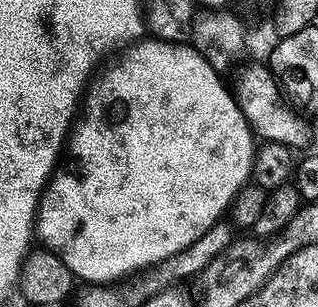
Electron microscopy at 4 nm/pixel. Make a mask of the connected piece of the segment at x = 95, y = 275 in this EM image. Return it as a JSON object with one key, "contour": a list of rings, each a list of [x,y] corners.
{"contour":[[[138,39],[124,50],[125,54],[102,75],[101,81],[94,80],[88,86],[79,109],[79,116],[72,126],[67,138],[67,157],[69,162],[58,168],[49,178],[41,191],[41,200],[37,203],[35,233],[40,244],[49,249],[73,272],[74,278],[85,283],[113,283],[126,275],[157,265],[163,259],[175,255],[175,251],[183,251],[183,247],[191,247],[199,235],[203,235],[212,225],[218,224],[230,212],[230,206],[236,195],[250,180],[253,172],[253,150],[255,134],[249,128],[243,111],[237,105],[237,98],[227,86],[221,82],[222,74],[211,67],[208,59],[193,48],[192,44],[160,39]]]}

